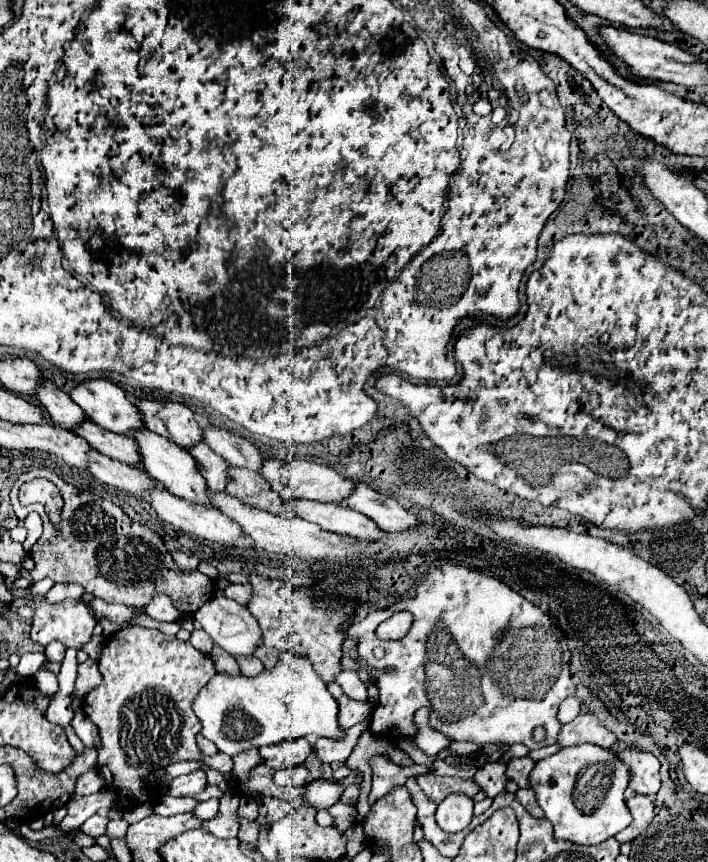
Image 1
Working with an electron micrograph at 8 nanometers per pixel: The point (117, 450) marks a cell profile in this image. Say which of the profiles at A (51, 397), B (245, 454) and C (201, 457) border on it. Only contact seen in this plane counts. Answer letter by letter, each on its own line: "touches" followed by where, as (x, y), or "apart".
A: touches (77, 423)
B: apart
C: apart

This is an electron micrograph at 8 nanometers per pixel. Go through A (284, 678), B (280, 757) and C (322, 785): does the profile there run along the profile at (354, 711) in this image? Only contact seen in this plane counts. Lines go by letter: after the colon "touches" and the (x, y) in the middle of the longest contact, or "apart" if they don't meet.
A: touches (336, 716)
B: apart
C: apart

